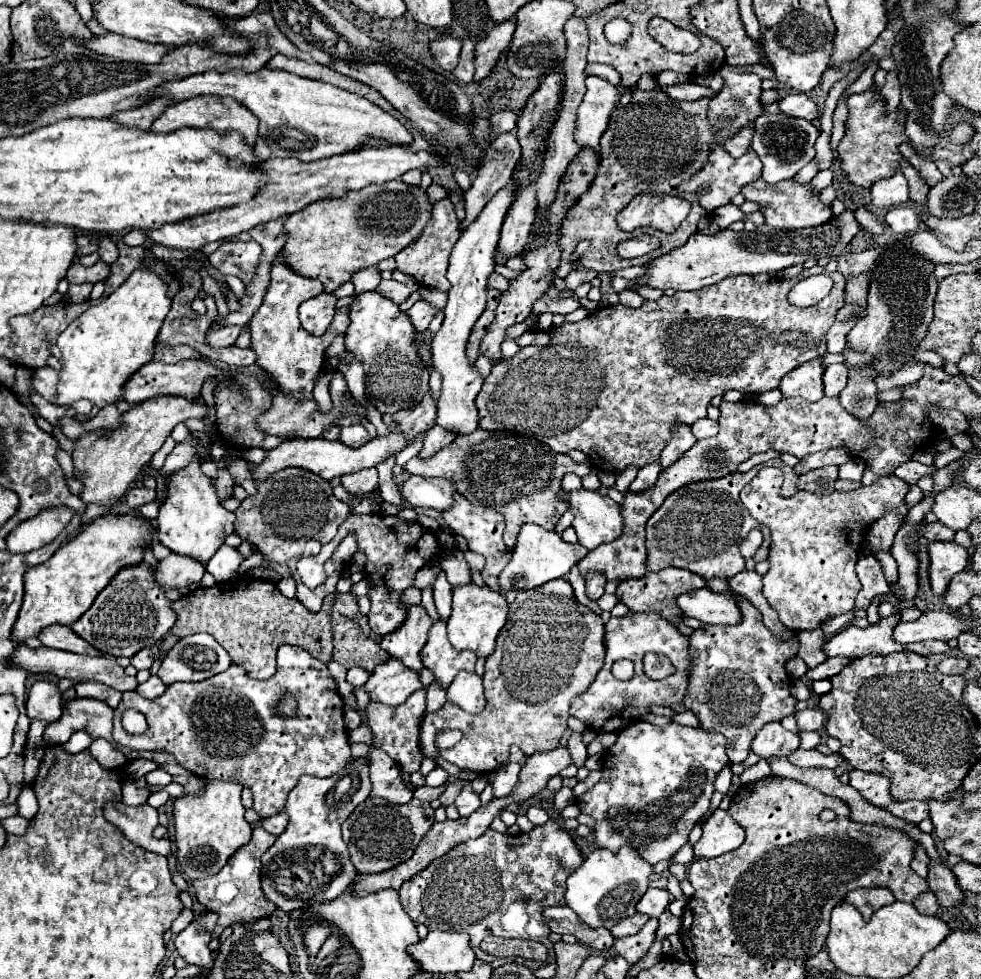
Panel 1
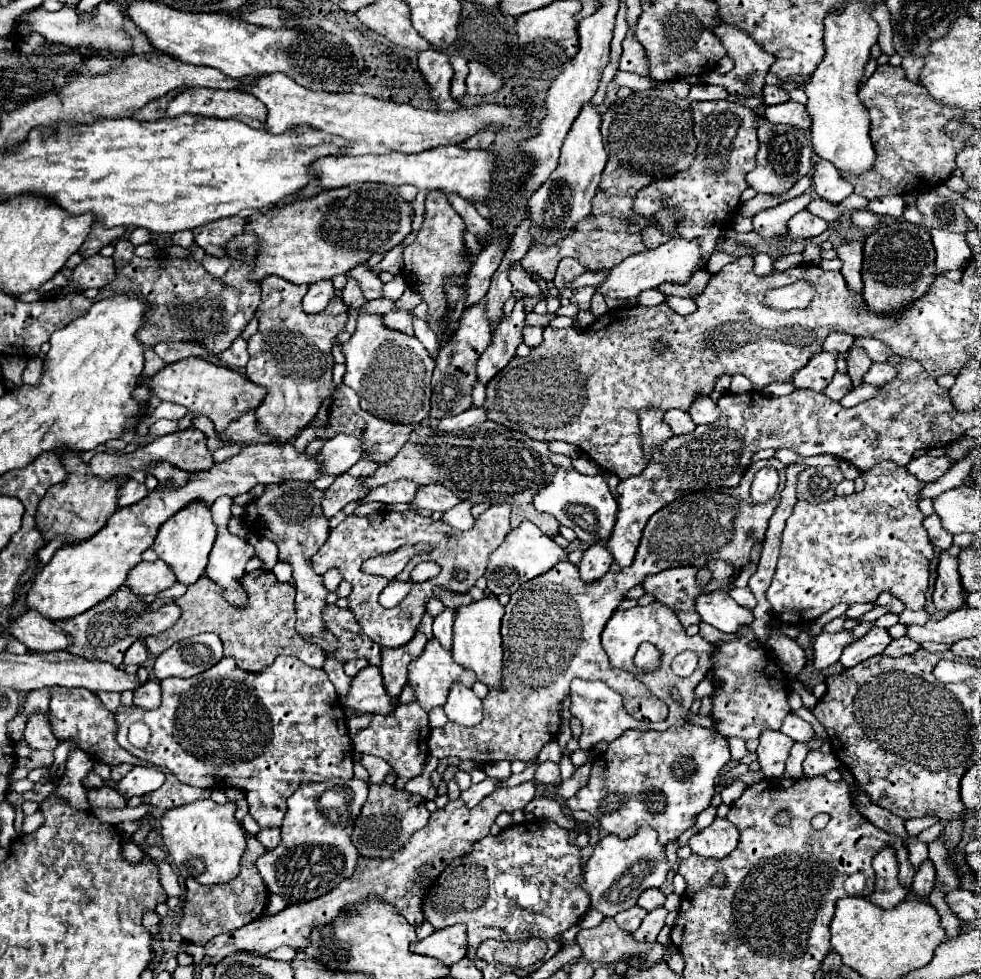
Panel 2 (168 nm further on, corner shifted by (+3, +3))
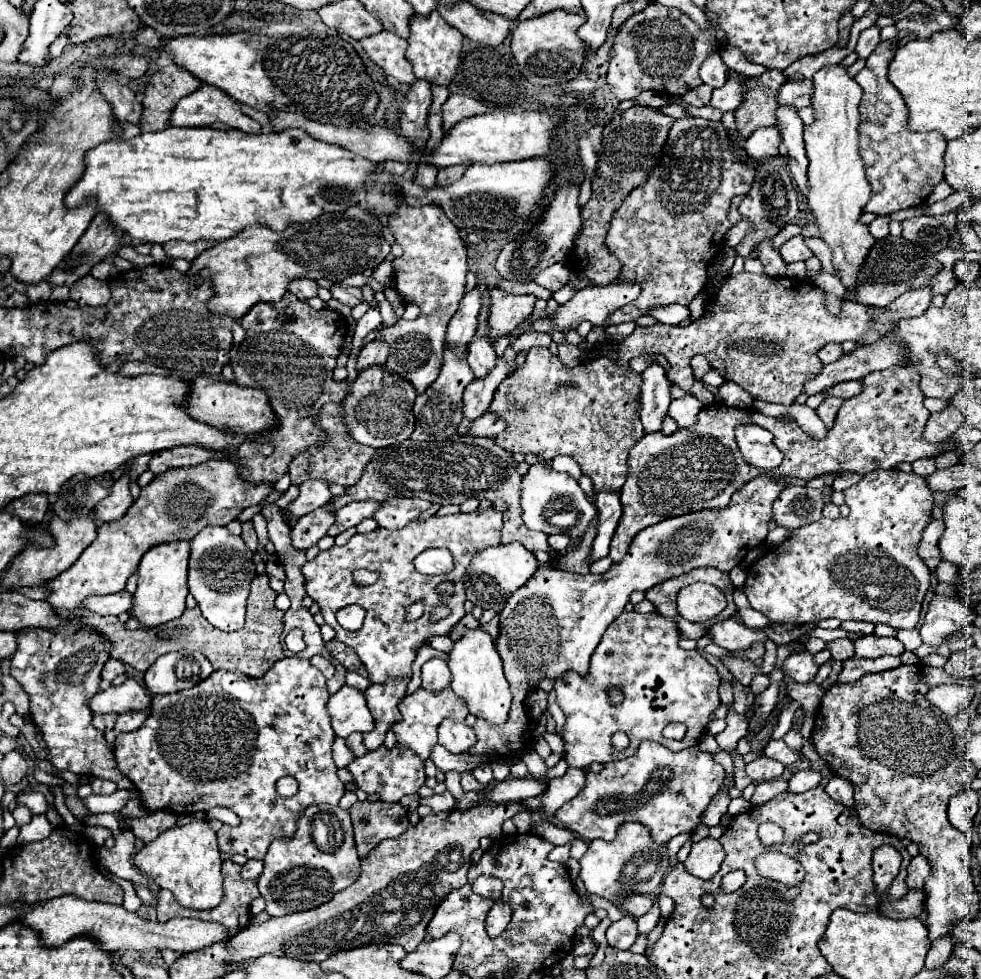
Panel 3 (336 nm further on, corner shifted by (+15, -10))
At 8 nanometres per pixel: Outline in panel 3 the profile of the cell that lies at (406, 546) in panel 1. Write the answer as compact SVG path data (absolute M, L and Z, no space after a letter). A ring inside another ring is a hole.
M486 508L486 510L476 510L476 512L470 512L470 514L452 514L452 516L430 516L426 522L418 522L414 520L412 524L404 526L400 530L384 530L384 528L376 528L374 532L367 534L356 533L348 540L348 544L344 546L332 546L328 550L322 550L314 560L306 562L302 572L304 572L304 578L306 578L306 594L320 606L322 614L324 614L324 620L326 624L330 624L334 630L336 630L336 638L342 640L346 646L350 646L362 660L362 664L366 666L368 670L368 678L370 682L386 682L388 678L410 678L410 664L416 656L416 650L418 646L422 646L430 636L434 634L448 634L452 630L452 626L466 614L464 612L464 600L466 600L466 594L464 594L464 574L468 570L468 564L472 562L472 558L488 548L488 546L496 546L500 544L500 530L502 530L502 512L494 510L494 508ZM426 548L446 548L452 552L454 556L454 570L450 574L442 574L442 576L426 576L426 574L420 574L416 572L414 564L412 564L412 558L418 556L420 552L424 552ZM356 568L368 568L368 570L376 570L380 572L380 580L378 584L372 584L372 586L364 586L364 588L358 588L354 582L352 582L352 572ZM442 580L456 580L456 592L454 596L450 598L442 598L436 594L436 586L442 582ZM416 600L426 600L426 610L424 610L422 616L414 622L404 622L404 612L406 612L406 606L416 602ZM348 604L360 604L364 610L366 610L366 620L364 620L364 626L358 630L358 632L348 632L348 630L342 630L342 626L336 622L336 612ZM436 606L448 606L450 608L450 614L446 618L442 618L440 622L430 622L430 612L432 608Z

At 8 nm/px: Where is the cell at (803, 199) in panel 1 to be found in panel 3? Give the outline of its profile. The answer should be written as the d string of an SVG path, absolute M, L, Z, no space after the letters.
M794 236L794 238L790 238L788 242L784 242L782 246L780 246L780 256L784 258L784 262L788 264L788 262L798 262L798 260L808 260L810 256L814 256L810 250L808 250L808 246L806 246L806 242L804 242L804 236Z

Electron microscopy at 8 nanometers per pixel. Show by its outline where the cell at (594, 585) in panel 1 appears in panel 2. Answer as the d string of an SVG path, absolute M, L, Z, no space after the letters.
M606 539L598 541L584 551L582 561L580 561L580 575L586 583L596 581L604 573L608 573L610 563L612 563L612 553L606 547Z

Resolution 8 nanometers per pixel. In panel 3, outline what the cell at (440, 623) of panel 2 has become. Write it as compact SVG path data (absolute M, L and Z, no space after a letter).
M430 658L422 666L422 686L426 690L442 690L450 684L450 670L442 658Z

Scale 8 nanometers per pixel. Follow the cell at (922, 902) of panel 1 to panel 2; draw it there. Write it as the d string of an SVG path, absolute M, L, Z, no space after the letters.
M926 859L920 869L916 871L914 875L914 883L912 883L912 891L918 895L918 897L926 897L930 895L932 887L934 887L934 875L936 875L936 869L932 865L930 859Z

